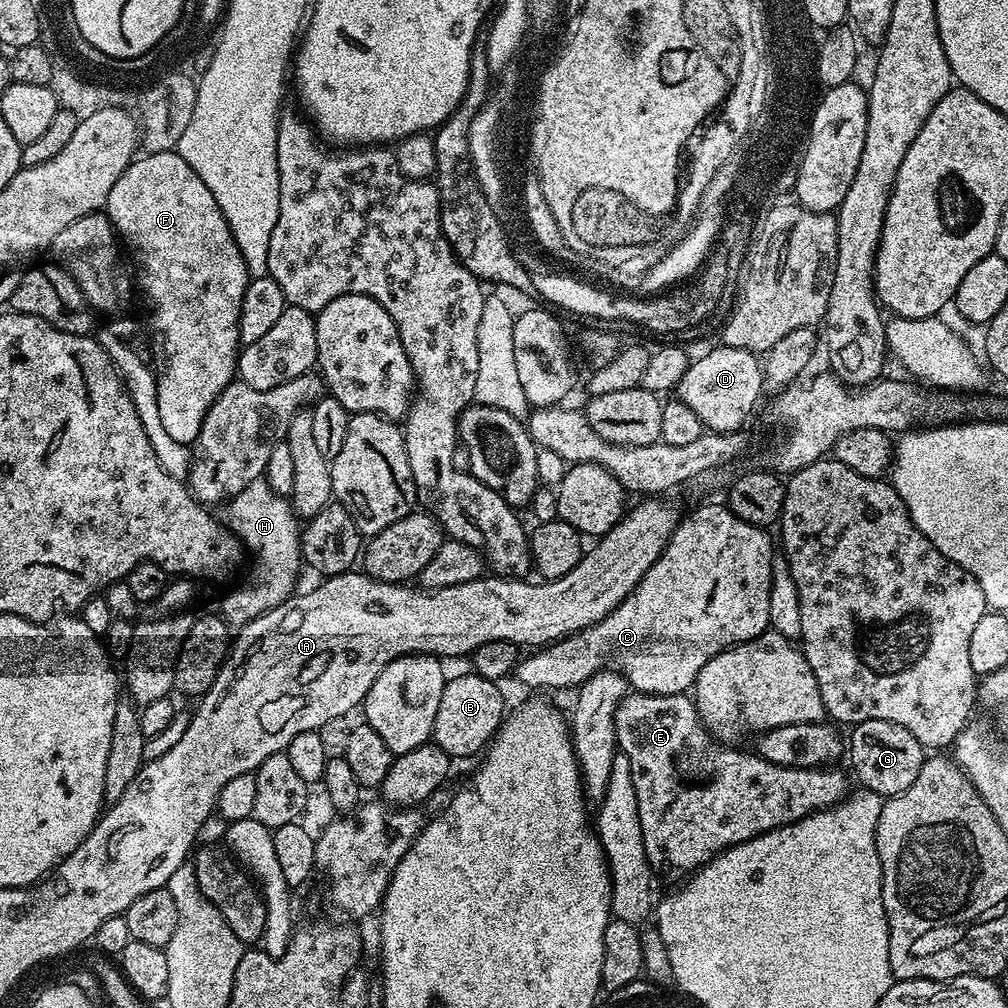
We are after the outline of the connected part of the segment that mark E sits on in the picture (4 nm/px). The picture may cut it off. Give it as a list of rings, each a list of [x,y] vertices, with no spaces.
[[[635,690],[618,706],[614,714],[616,746],[629,759],[634,791],[638,796],[639,821],[652,866],[658,864],[692,864],[703,866],[727,848],[766,834],[775,828],[798,822],[802,818],[839,804],[849,795],[848,780],[836,766],[791,768],[775,765],[755,751],[739,752],[739,747],[725,746],[710,735],[700,722],[696,702],[691,695],[646,694]]]

